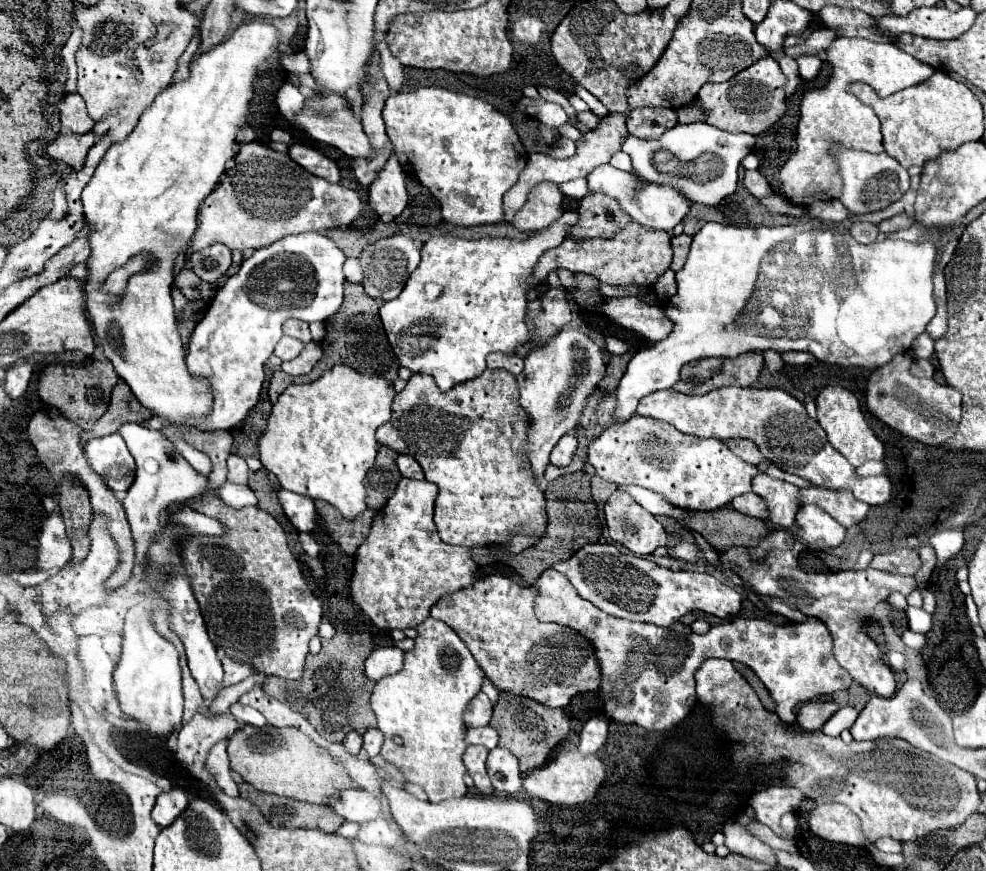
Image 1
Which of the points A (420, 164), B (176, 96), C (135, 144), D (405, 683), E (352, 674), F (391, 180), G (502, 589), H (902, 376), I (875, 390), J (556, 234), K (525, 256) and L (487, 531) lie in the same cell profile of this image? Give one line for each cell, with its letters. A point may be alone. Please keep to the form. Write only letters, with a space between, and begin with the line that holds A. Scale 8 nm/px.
A
B C
D
E
F
G
H I
J K
L

